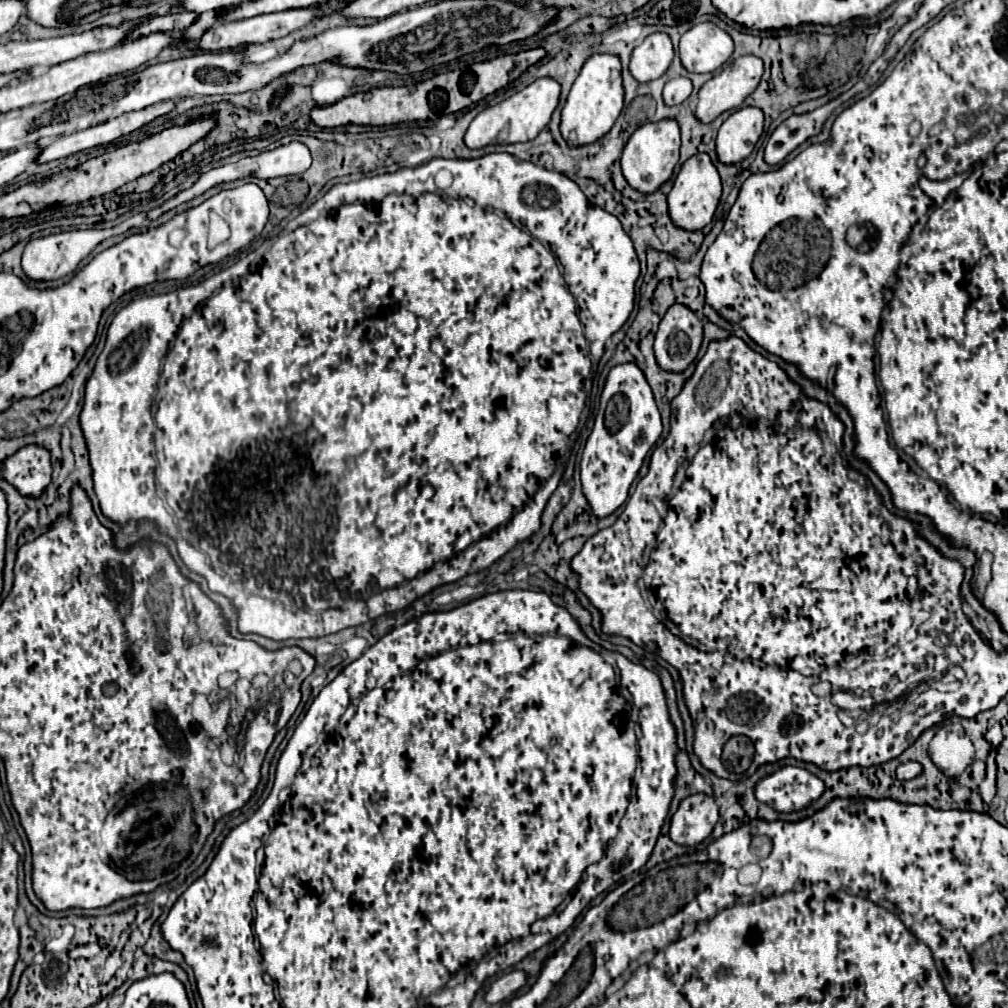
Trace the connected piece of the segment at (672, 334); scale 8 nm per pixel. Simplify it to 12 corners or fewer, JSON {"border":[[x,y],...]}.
{"border":[[684,305],[660,321],[654,355],[682,373],[702,345],[702,323]]}

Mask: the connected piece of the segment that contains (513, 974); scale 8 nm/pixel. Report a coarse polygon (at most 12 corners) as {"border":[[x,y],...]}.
{"border":[[510,971],[486,991],[486,1003],[508,1001],[526,985],[524,971]]}

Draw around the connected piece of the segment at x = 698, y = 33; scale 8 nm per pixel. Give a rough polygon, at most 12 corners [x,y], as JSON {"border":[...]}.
{"border":[[712,23],[680,39],[686,71],[712,73],[732,55],[732,39]]}

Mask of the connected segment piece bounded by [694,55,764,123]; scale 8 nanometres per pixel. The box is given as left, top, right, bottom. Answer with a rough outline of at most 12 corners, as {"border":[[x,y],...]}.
{"border":[[734,59],[698,91],[694,117],[712,123],[758,87],[764,65]]}

